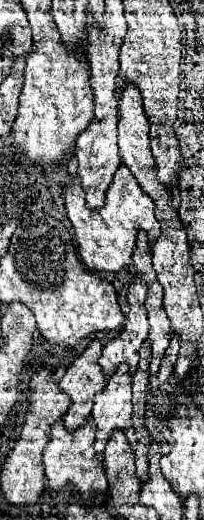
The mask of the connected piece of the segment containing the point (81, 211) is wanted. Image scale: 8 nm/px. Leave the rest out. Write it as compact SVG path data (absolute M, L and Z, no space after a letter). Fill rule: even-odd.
M119 164L113 182L107 188L105 204L101 210L89 210L85 206L85 196L81 188L81 180L77 176L67 176L65 188L65 210L67 216L75 228L75 238L79 244L81 258L89 270L99 270L99 272L119 272L123 266L131 262L131 254L135 248L135 238L139 230L145 230L149 240L159 238L159 222L153 214L155 205L153 200L141 190L137 184L135 176L125 164Z

